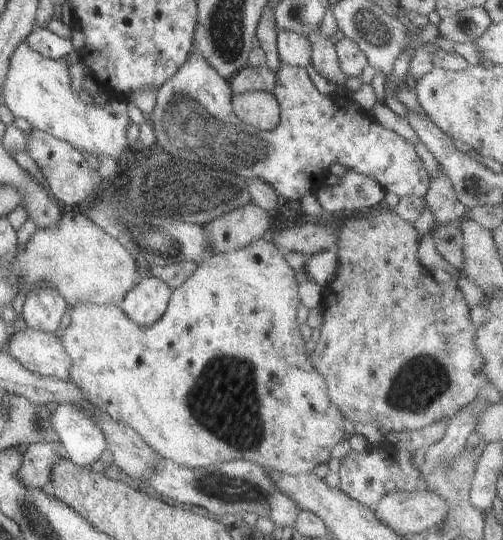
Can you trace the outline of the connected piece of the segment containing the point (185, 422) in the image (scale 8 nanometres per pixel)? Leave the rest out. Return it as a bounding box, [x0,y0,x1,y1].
[60,238,347,475]

